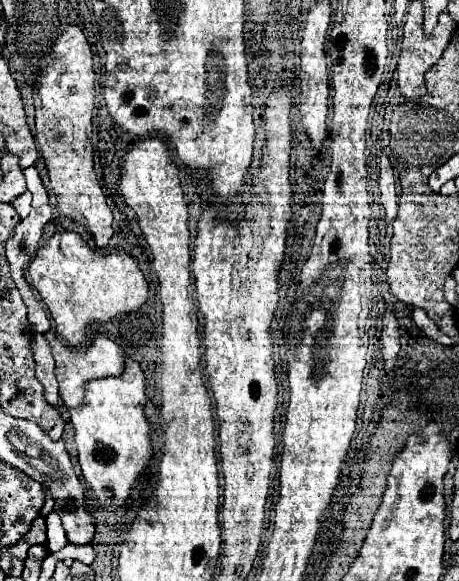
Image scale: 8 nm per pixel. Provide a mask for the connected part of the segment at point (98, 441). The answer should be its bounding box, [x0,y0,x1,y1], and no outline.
[70,359,154,511]

